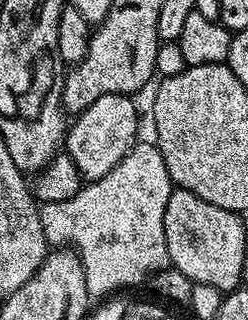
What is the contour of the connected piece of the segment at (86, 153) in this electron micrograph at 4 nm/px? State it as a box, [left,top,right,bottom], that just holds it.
[62,95,140,180]

